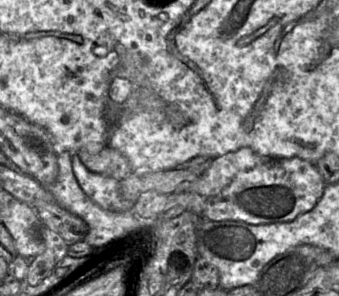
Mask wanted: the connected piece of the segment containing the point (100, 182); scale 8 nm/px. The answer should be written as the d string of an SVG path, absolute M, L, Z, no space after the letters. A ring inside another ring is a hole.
M71 153L72 169L83 192L105 210L124 212L132 209L135 202L127 202L120 194L119 181L89 171L77 153Z

